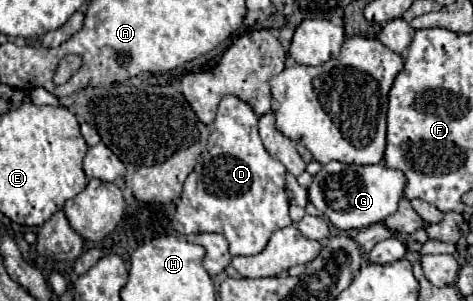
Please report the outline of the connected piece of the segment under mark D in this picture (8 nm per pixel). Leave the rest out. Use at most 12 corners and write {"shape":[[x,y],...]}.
{"shape":[[220,101],[178,233],[256,255],[292,225],[258,115]]}

